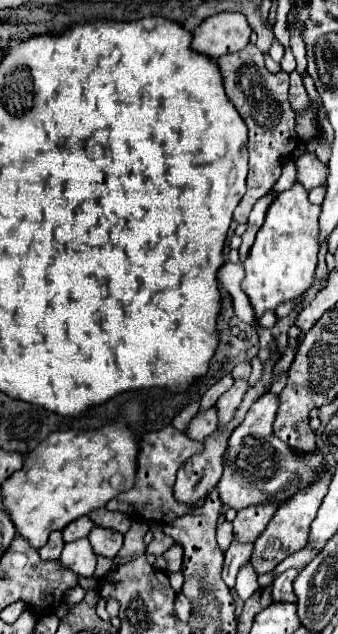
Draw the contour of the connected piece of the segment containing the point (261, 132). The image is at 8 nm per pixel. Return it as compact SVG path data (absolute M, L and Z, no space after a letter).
M248 44L242 48L242 52L226 54L220 58L214 58L216 66L220 68L222 74L222 84L226 90L226 96L238 110L240 118L244 120L248 128L248 180L246 180L246 194L242 196L238 208L234 210L234 220L238 224L248 222L248 214L252 206L256 204L258 198L266 196L270 188L276 184L280 178L280 160L290 156L292 150L298 146L298 136L294 130L294 112L288 102L288 74L278 72L270 74L264 66L264 56L258 52L254 44Z

